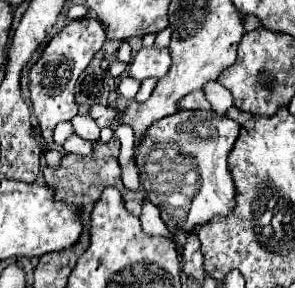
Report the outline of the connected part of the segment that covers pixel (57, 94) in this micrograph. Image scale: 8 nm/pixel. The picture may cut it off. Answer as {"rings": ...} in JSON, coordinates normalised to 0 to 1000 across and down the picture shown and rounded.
{"rings":[[[268,63],[241,69],[214,90],[200,118],[173,132],[173,146],[146,167],[132,208],[98,243],[98,340],[112,368],[112,396],[132,424],[139,472],[180,500],[180,451],[200,424],[241,417],[261,403],[254,361],[254,285],[302,229],[315,194],[349,167],[363,125],[356,97],[329,63]]]}

